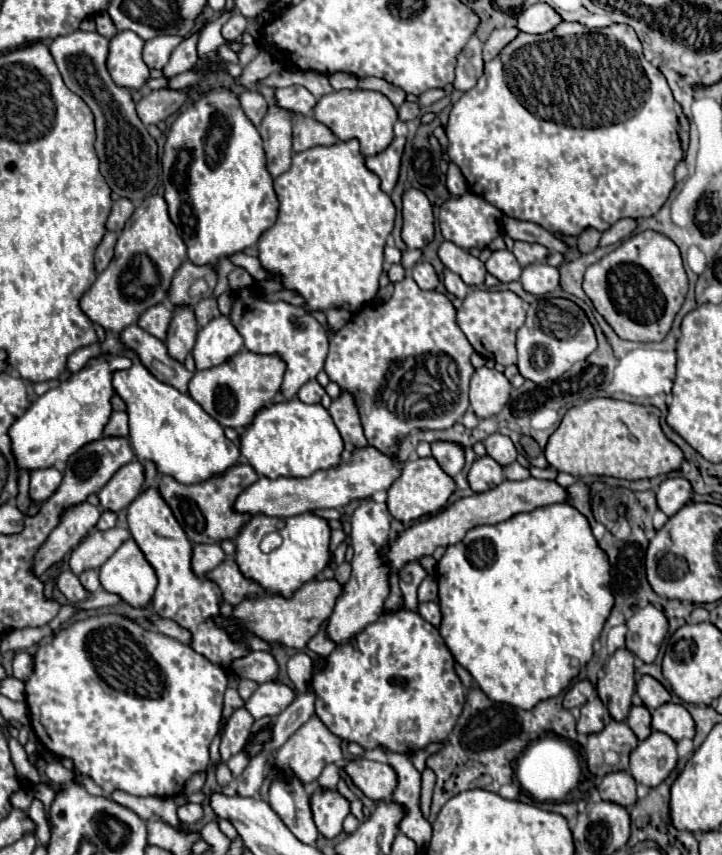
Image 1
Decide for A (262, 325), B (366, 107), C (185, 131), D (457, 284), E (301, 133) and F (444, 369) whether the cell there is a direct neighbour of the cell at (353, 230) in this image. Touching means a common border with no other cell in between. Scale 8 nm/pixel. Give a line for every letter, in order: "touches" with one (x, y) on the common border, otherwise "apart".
A: touches (305, 311)
B: touches (358, 143)
C: touches (277, 213)
D: apart
E: touches (316, 145)
F: touches (363, 307)

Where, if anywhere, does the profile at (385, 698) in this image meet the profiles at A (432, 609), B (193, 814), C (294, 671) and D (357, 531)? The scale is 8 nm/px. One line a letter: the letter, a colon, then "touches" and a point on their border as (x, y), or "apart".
A: touches (426, 619)
B: apart
C: touches (311, 678)
D: touches (361, 631)

